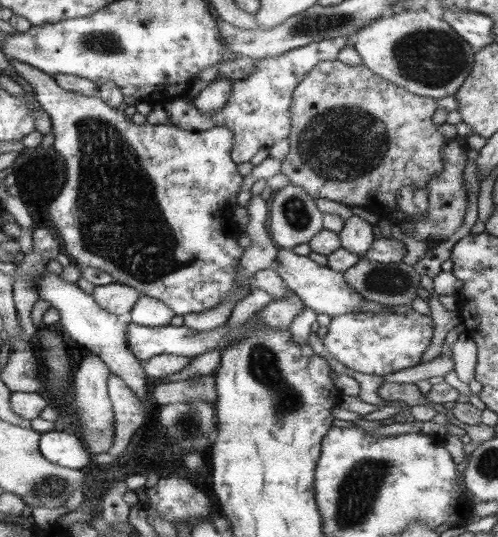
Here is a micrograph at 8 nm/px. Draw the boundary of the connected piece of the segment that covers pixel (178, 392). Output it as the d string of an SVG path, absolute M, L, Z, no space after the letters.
M214 372L210 375L200 375L197 380L189 378L161 382L155 387L153 402L154 405L163 406L200 400L214 405L217 400L216 388Z

